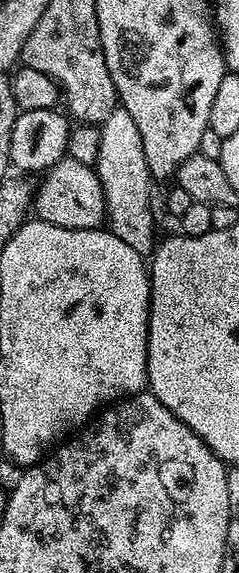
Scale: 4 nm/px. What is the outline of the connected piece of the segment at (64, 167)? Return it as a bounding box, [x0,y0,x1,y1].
[33,156,106,229]

